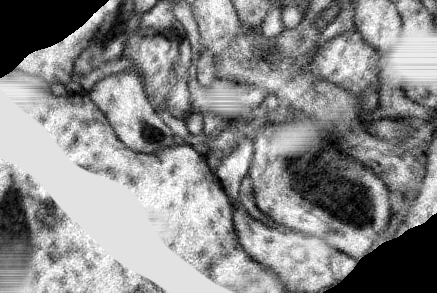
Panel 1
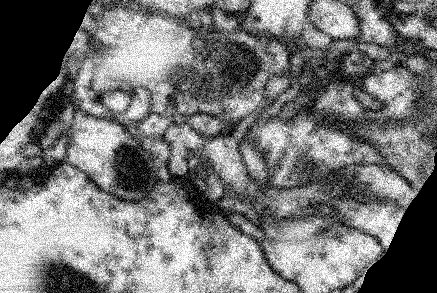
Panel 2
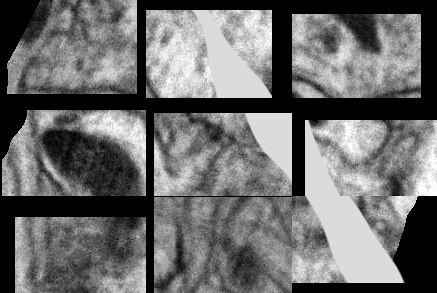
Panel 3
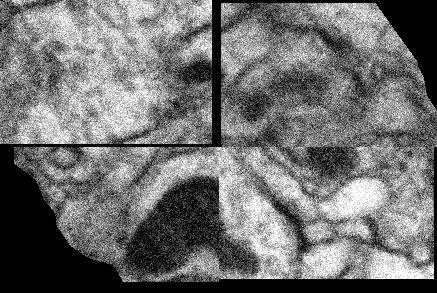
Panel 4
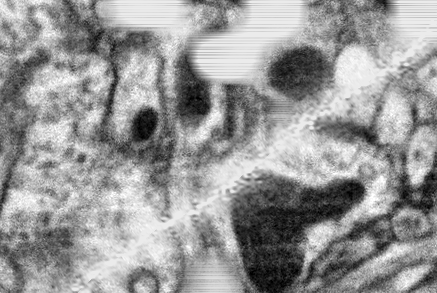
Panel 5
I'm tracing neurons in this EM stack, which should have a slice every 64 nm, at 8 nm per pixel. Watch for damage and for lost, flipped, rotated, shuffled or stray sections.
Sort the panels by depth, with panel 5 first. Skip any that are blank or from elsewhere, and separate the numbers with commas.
5, 4, 3, 1, 2

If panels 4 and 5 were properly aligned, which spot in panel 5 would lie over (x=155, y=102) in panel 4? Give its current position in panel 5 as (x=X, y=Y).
(x=145, y=174)

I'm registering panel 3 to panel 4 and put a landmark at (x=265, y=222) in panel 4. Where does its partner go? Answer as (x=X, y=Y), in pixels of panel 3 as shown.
(x=159, y=243)

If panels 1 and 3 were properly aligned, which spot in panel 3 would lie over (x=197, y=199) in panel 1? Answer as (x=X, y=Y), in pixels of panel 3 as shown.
(x=189, y=75)

